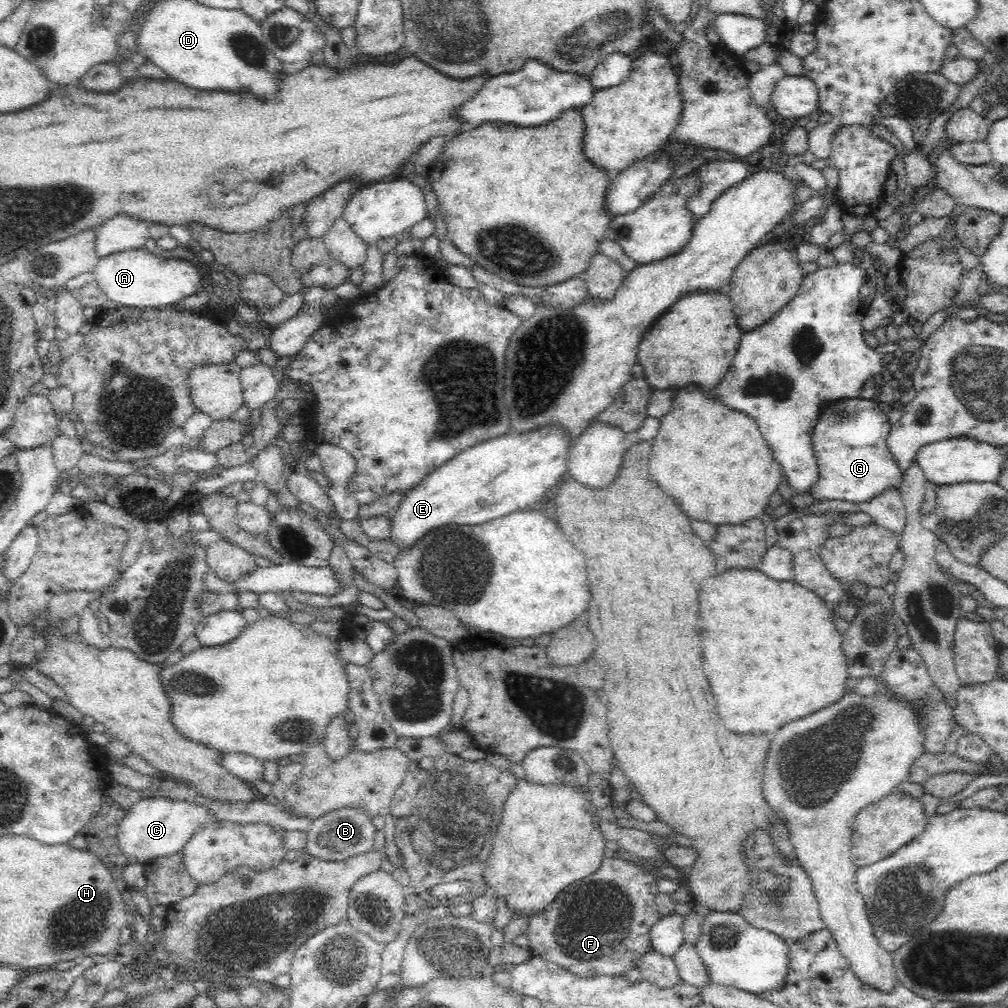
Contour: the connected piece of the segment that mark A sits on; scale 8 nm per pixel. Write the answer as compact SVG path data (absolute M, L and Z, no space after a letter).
M144 247L124 250L99 258L94 267L93 279L106 297L118 306L132 309L162 309L180 300L203 292L206 283L202 281L201 266L185 259L164 259L156 252L148 252Z

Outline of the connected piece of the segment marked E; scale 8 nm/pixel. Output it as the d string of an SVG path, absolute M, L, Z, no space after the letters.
M543 427L523 434L507 433L463 450L433 473L428 473L413 489L404 494L401 503L392 511L389 539L396 544L396 548L406 550L414 542L418 542L418 538L440 526L481 525L531 508L533 503L540 501L540 498L550 496L567 477L566 458L572 444L567 435L568 431L562 427Z

